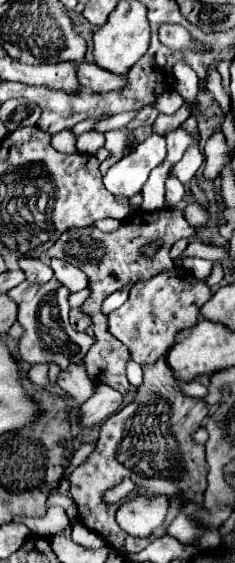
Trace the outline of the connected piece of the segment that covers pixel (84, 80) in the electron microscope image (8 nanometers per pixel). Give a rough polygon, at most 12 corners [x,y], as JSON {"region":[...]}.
{"region":[[77,63],[77,81],[89,91],[115,91],[115,77],[93,63]]}

